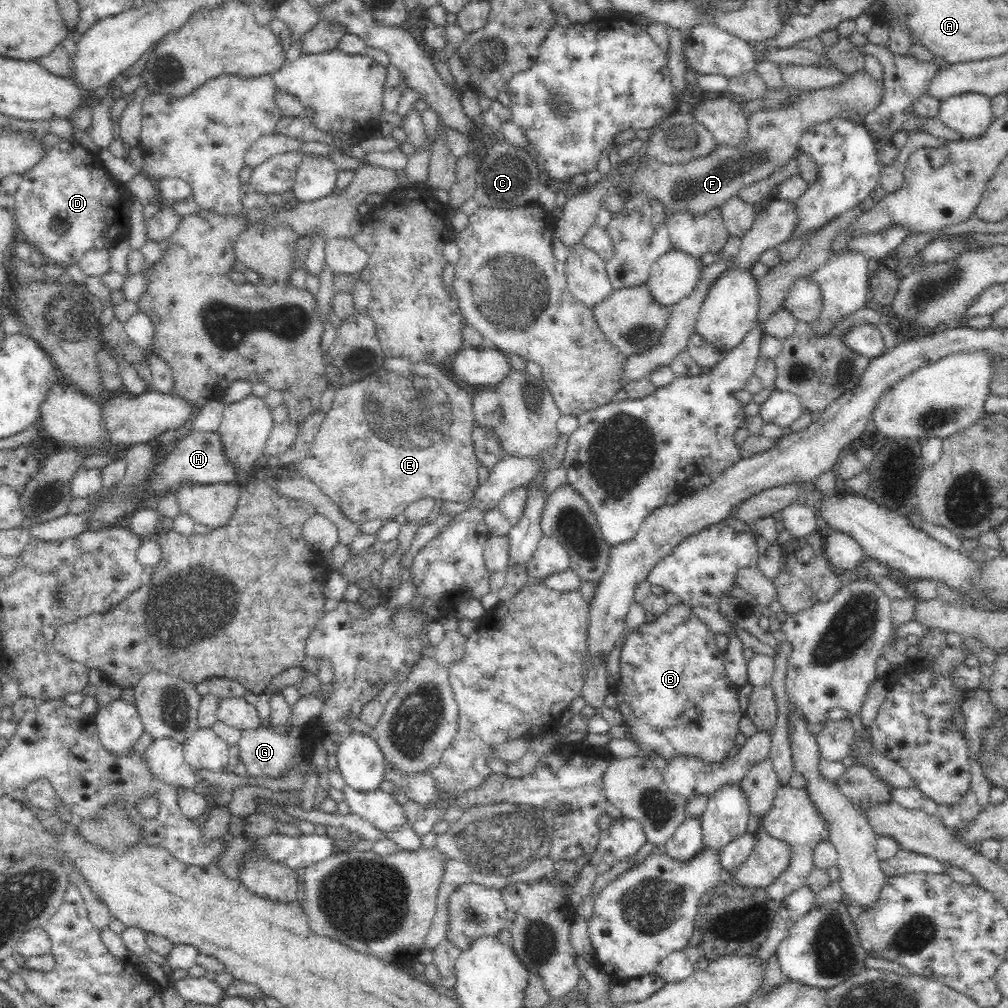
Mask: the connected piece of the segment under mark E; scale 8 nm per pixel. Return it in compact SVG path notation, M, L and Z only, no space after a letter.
M387 357L366 378L350 382L337 390L331 408L320 425L306 456L291 469L270 472L275 480L305 478L332 500L338 510L358 526L369 520L391 521L416 500L433 498L468 503L478 490L479 460L476 456L471 395L440 365L412 361L406 357Z

